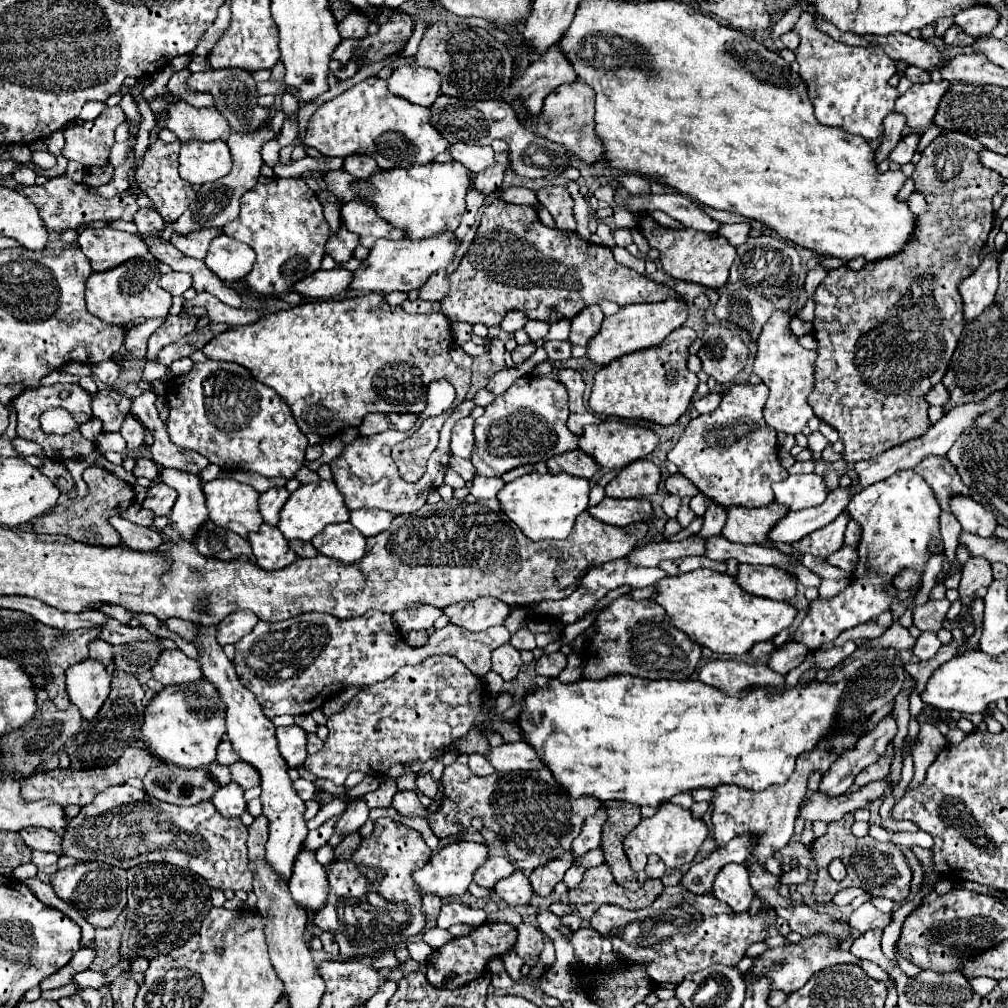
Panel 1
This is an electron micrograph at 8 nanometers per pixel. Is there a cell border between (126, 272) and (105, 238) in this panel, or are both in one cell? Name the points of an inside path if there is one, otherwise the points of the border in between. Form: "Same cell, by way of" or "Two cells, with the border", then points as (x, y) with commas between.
Two cells, with the border (103, 271), (113, 269), (113, 267), (117, 267), (117, 265), (121, 265), (121, 263), (129, 261), (129, 259), (140, 257)

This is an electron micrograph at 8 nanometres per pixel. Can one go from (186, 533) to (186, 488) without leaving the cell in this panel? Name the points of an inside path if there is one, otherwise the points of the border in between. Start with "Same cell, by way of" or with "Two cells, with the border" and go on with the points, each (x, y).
Same cell, by way of (184, 511)

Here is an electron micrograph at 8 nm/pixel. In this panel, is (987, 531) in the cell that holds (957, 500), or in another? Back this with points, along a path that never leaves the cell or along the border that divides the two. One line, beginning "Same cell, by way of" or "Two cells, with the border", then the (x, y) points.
Same cell, by way of (984, 520)

